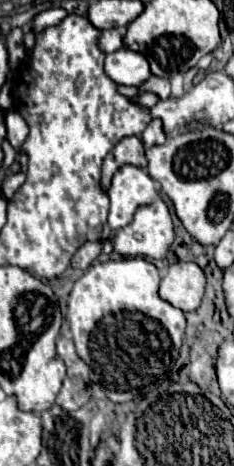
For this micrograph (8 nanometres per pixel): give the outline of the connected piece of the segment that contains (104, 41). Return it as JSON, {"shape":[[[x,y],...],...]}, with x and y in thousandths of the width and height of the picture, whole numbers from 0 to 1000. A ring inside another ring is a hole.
{"shape":[[[474,60],[474,64],[440,64],[432,77],[423,77],[423,103],[457,116],[457,112],[491,112],[526,99],[526,77],[500,60]]]}

